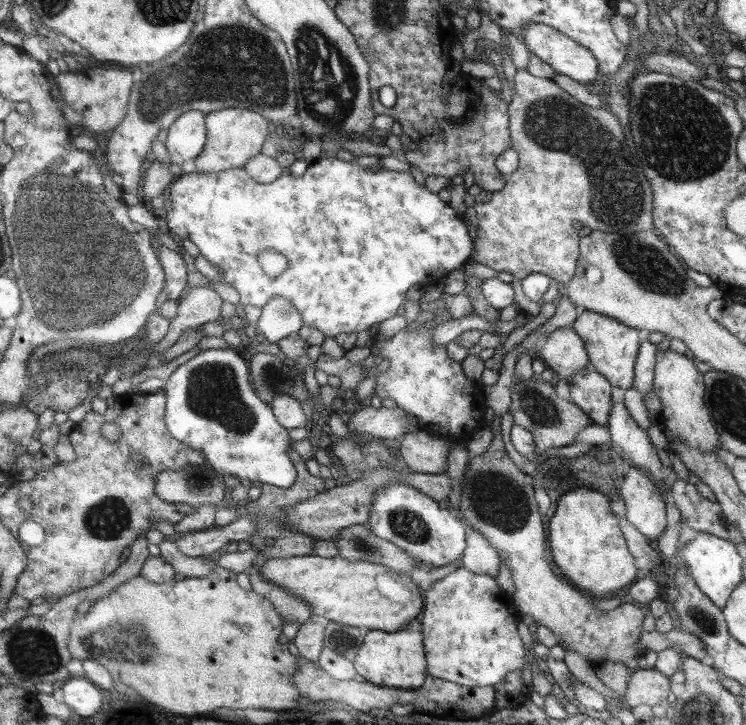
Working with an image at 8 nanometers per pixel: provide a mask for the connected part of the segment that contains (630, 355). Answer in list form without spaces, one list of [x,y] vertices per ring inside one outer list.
[[[580,310],[571,327],[583,341],[588,366],[597,371],[598,374],[604,375],[609,380],[610,386],[630,389],[634,383],[634,365],[638,356],[637,348],[640,348],[637,330],[620,323],[618,319],[590,310]]]

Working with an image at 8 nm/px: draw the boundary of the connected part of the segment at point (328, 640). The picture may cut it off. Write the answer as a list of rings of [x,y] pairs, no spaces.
[[[331,621],[324,626],[324,647],[331,649],[335,654],[339,654],[351,662],[360,649],[363,638],[363,632],[359,628]]]

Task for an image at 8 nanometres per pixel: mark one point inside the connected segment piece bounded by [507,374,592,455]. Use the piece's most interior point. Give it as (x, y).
(552, 422)

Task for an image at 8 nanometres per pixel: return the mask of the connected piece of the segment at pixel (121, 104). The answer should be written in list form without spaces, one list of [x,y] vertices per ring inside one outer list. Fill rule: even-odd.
[[[99,67],[85,69],[81,72],[60,73],[56,77],[62,96],[69,106],[82,114],[83,125],[100,138],[105,138],[124,120],[130,105],[132,74],[122,70]]]

